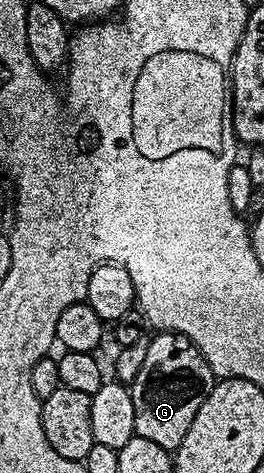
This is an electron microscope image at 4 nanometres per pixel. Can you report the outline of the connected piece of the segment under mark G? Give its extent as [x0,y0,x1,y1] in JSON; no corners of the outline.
[130,331,218,450]

